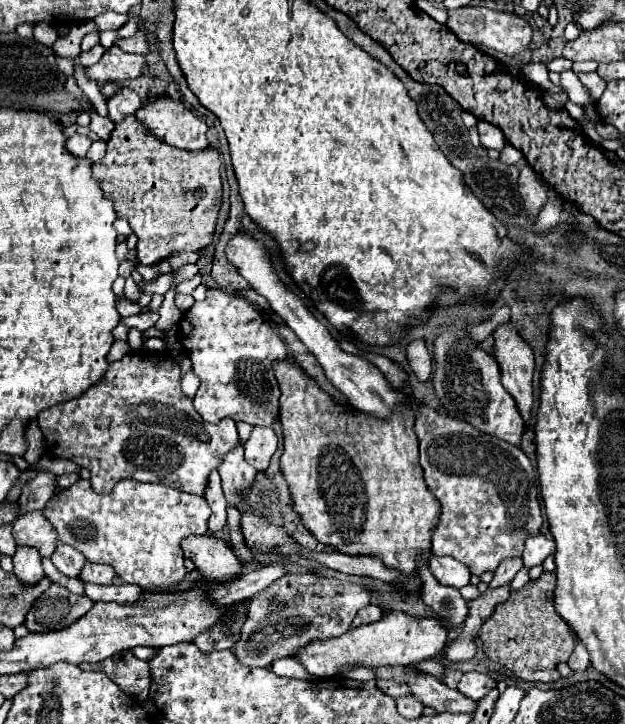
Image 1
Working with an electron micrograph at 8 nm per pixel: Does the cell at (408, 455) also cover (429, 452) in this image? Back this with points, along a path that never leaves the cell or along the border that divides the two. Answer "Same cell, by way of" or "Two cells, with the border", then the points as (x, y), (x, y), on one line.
Two cells, with the border (412, 404), (417, 407), (414, 429), (419, 439), (420, 467), (423, 469), (423, 476), (428, 489), (432, 491), (440, 506)

